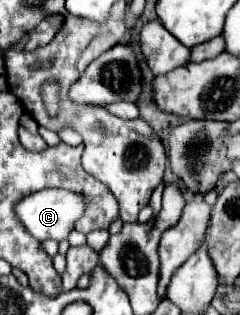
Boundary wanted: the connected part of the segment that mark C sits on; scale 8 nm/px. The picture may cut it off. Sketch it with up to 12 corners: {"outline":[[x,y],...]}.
{"outline":[[63,188],[19,200],[17,216],[37,240],[65,240],[85,198]]}

